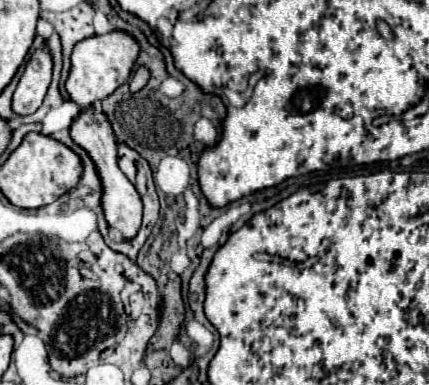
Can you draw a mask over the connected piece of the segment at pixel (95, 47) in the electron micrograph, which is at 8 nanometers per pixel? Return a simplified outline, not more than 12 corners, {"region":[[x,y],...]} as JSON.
{"region":[[125,30],[71,54],[71,100],[89,108],[127,82],[139,42]]}

